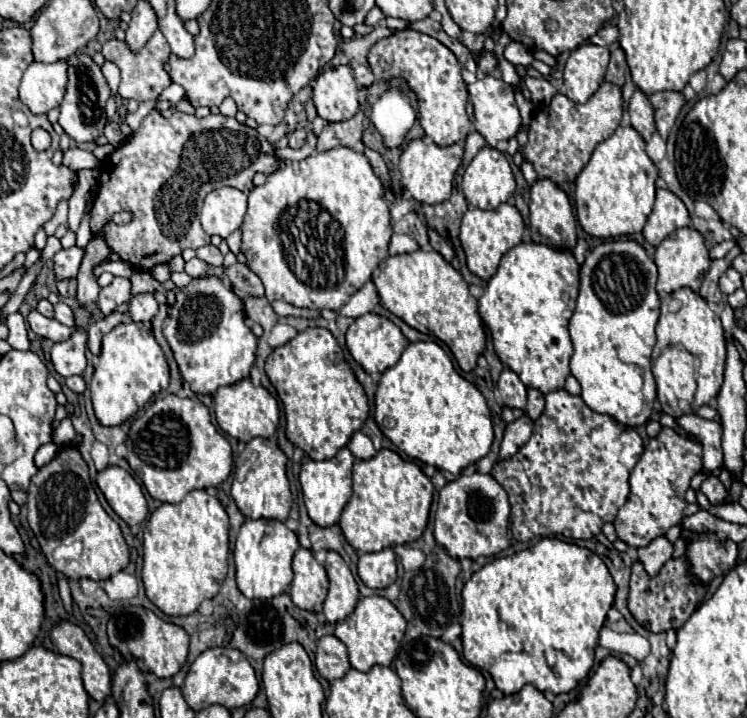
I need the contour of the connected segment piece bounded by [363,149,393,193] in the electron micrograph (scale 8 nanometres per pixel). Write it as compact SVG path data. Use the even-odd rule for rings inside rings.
M365 149L363 151L365 153L365 157L369 159L369 163L371 163L371 167L373 167L373 171L375 171L375 175L383 181L383 185L393 193L393 187L391 187L391 177L389 177L389 169L387 169L387 165L385 165L385 161L383 161L383 157L377 153L377 151L373 151L373 149Z

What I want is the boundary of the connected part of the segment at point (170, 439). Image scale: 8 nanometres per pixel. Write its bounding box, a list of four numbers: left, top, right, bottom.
[127,395,233,503]

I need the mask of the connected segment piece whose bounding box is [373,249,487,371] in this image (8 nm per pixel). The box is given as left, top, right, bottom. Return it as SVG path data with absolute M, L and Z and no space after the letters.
M415 251L387 257L373 277L381 295L381 305L401 317L407 325L421 333L441 339L457 359L463 371L473 371L477 357L483 353L487 335L477 311L477 299L469 293L469 285L459 271L447 263L437 251Z

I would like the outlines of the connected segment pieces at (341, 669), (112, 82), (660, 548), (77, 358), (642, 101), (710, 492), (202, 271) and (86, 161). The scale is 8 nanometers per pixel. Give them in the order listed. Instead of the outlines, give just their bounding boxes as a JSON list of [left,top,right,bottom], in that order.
[[315,635,351,681],[101,61,119,93],[639,535,673,577],[51,325,87,377],[629,89,655,141],[701,475,729,505],[185,257,209,277],[63,147,99,171]]

